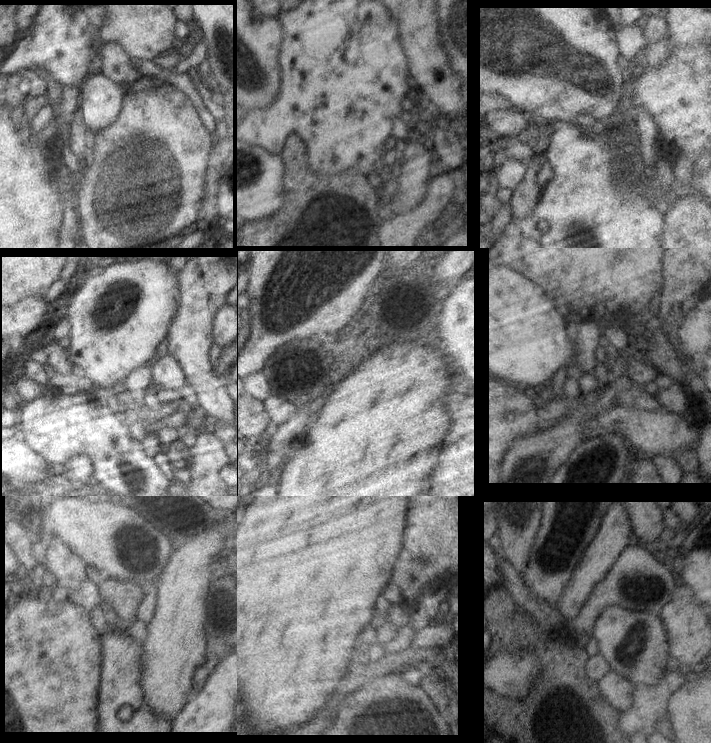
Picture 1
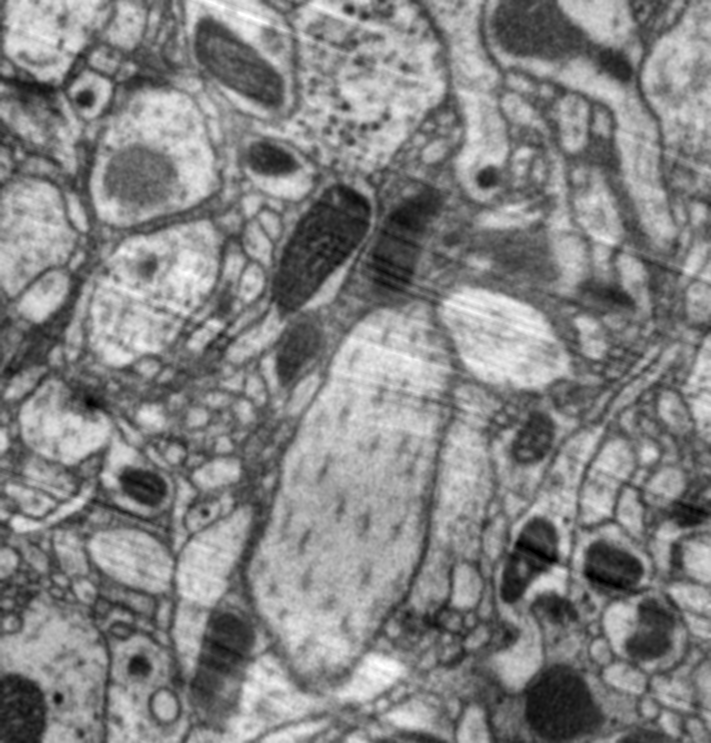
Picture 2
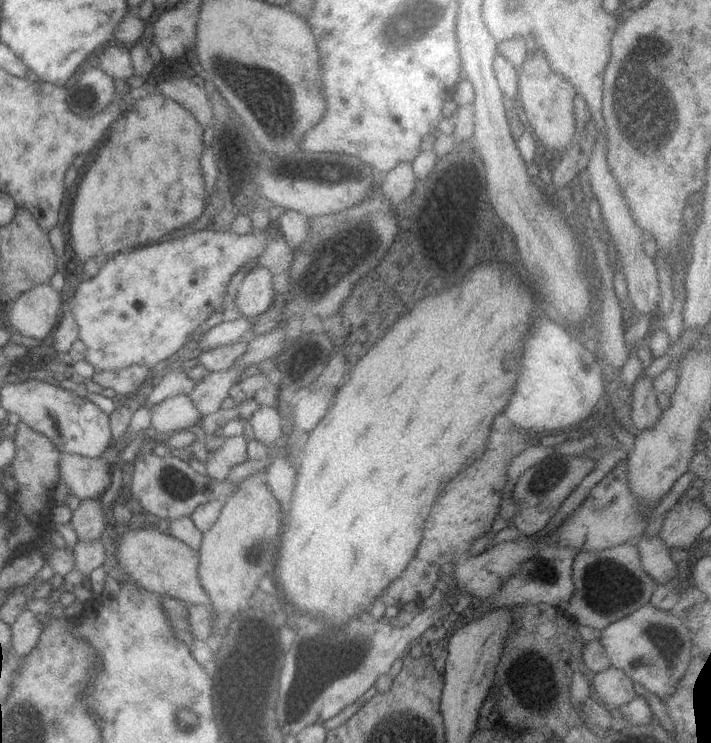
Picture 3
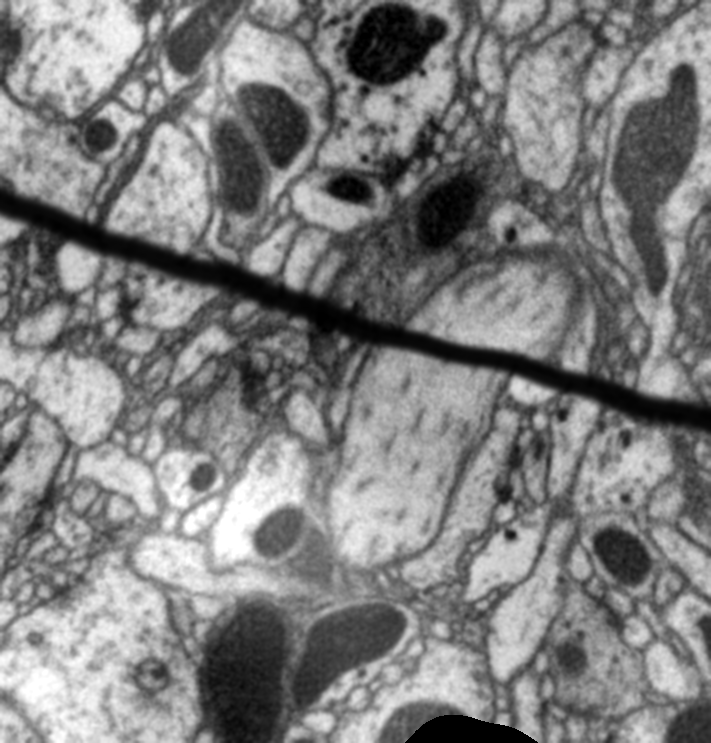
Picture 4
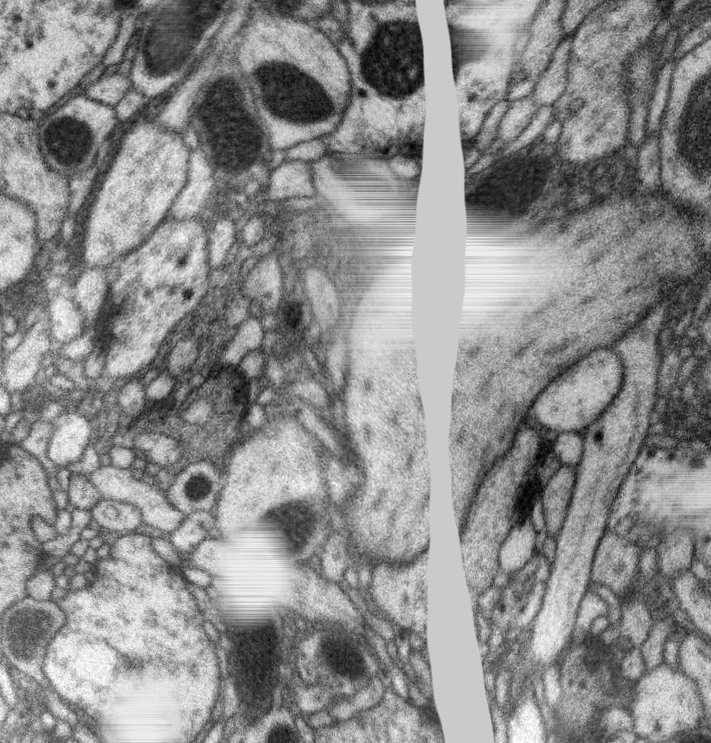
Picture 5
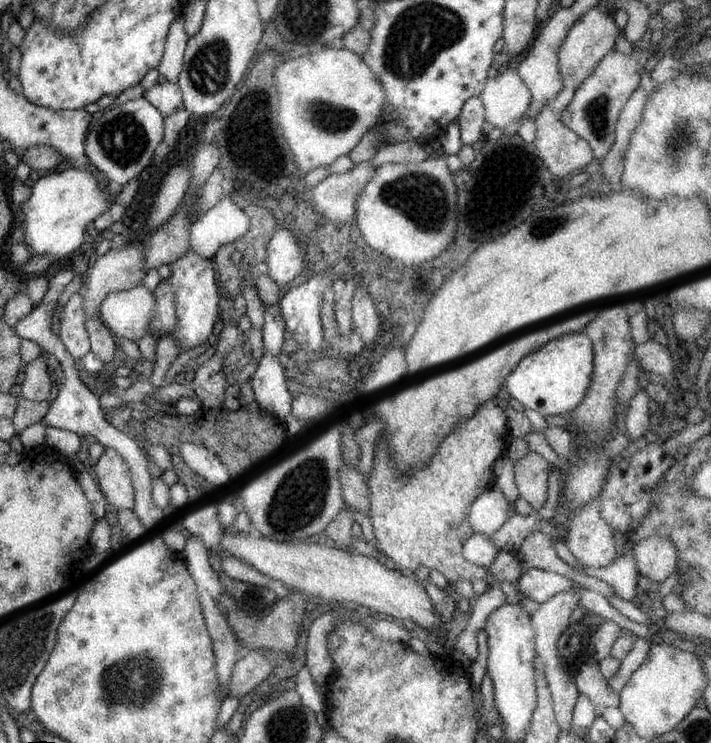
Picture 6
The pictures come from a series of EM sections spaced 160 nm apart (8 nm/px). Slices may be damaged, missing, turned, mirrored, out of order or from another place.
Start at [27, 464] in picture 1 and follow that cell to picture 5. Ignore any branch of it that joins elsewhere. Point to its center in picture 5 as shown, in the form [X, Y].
[117, 487]

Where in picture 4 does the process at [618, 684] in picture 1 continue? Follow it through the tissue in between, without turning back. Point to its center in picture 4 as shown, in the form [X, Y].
[668, 675]

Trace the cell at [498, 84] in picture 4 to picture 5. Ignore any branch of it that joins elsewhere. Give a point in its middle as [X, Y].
[534, 57]

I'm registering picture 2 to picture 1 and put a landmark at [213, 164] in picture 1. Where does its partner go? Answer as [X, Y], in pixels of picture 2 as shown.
[213, 141]

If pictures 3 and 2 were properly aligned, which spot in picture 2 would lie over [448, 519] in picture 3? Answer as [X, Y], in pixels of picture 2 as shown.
[454, 488]

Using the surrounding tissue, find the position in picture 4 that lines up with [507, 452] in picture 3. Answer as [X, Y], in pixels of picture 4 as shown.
[506, 424]

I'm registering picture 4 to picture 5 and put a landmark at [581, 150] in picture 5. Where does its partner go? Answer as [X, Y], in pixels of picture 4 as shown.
[533, 169]

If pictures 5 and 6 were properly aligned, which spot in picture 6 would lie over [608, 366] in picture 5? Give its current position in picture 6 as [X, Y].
[568, 346]

